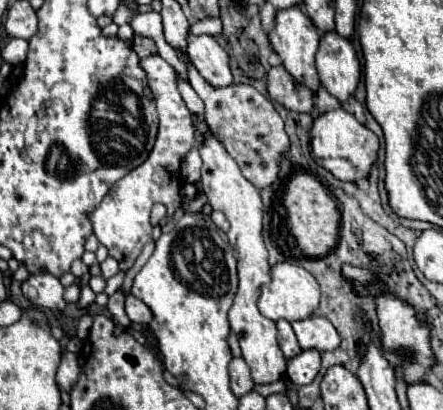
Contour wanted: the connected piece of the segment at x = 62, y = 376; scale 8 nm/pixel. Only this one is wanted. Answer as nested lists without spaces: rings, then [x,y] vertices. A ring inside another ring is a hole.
[[[65,352],[63,354],[63,362],[57,370],[57,384],[61,390],[69,392],[79,376],[79,364],[77,364],[77,356],[73,352]]]

